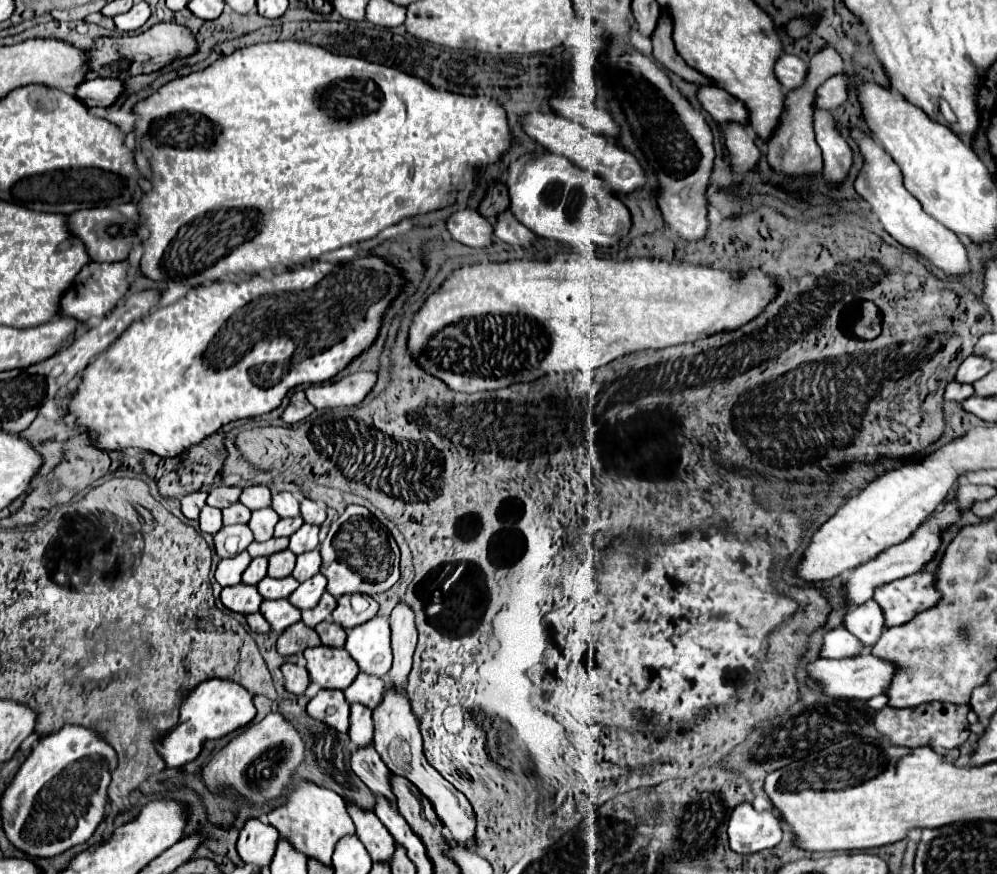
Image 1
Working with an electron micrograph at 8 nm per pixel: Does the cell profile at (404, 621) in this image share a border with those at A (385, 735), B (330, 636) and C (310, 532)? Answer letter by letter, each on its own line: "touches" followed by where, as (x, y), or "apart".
A: touches (395, 687)
B: apart
C: apart

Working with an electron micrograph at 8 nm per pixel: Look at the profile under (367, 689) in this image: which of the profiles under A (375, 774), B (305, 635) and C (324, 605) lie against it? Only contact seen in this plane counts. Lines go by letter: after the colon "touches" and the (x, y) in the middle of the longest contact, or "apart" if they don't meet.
A: apart
B: apart
C: apart

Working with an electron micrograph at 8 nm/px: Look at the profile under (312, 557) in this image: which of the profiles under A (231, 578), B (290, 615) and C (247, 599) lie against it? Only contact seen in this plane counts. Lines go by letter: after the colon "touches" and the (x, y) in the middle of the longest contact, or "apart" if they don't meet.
A: apart
B: apart
C: apart

